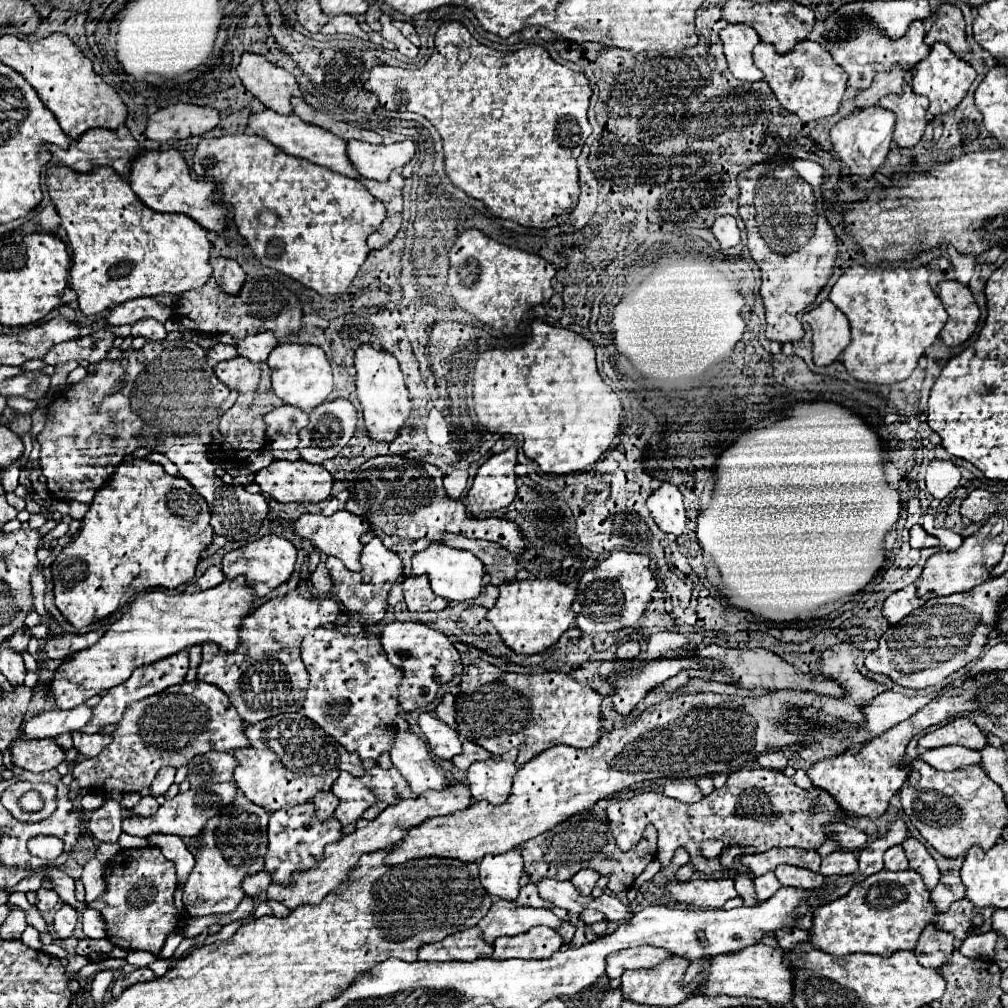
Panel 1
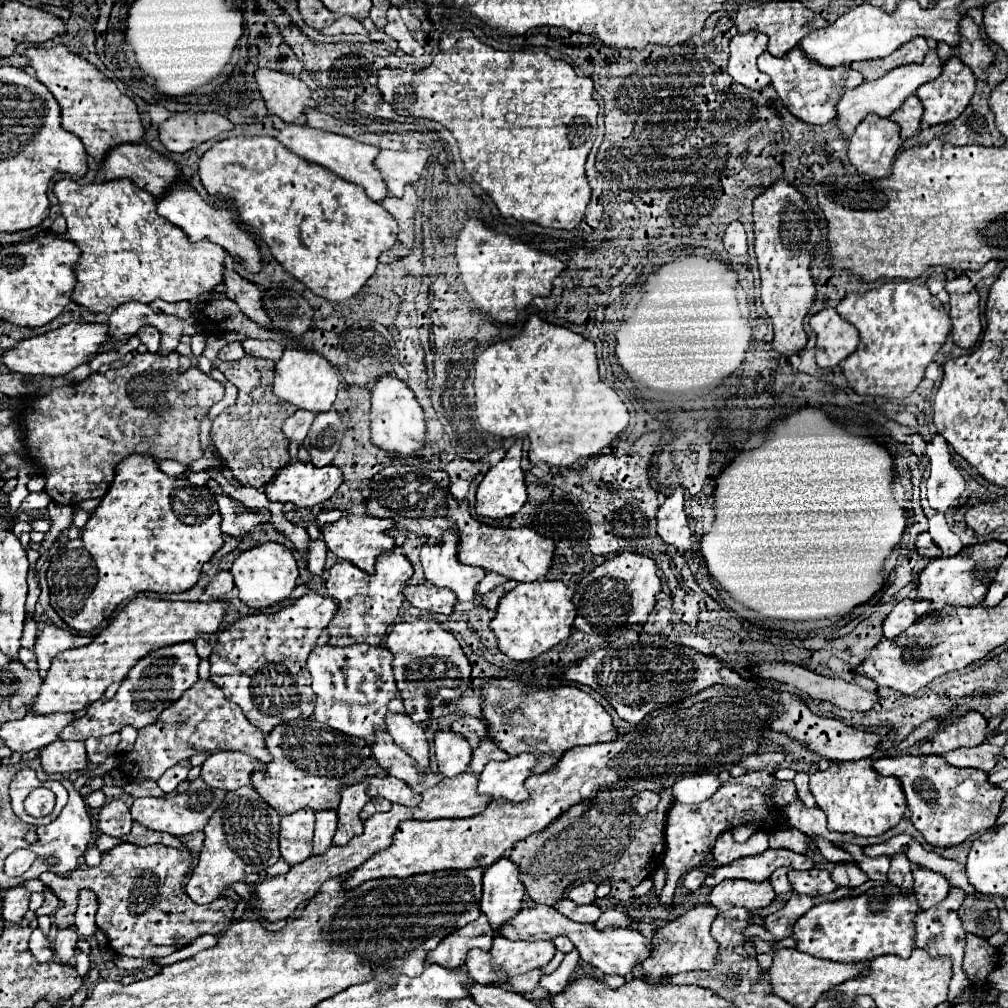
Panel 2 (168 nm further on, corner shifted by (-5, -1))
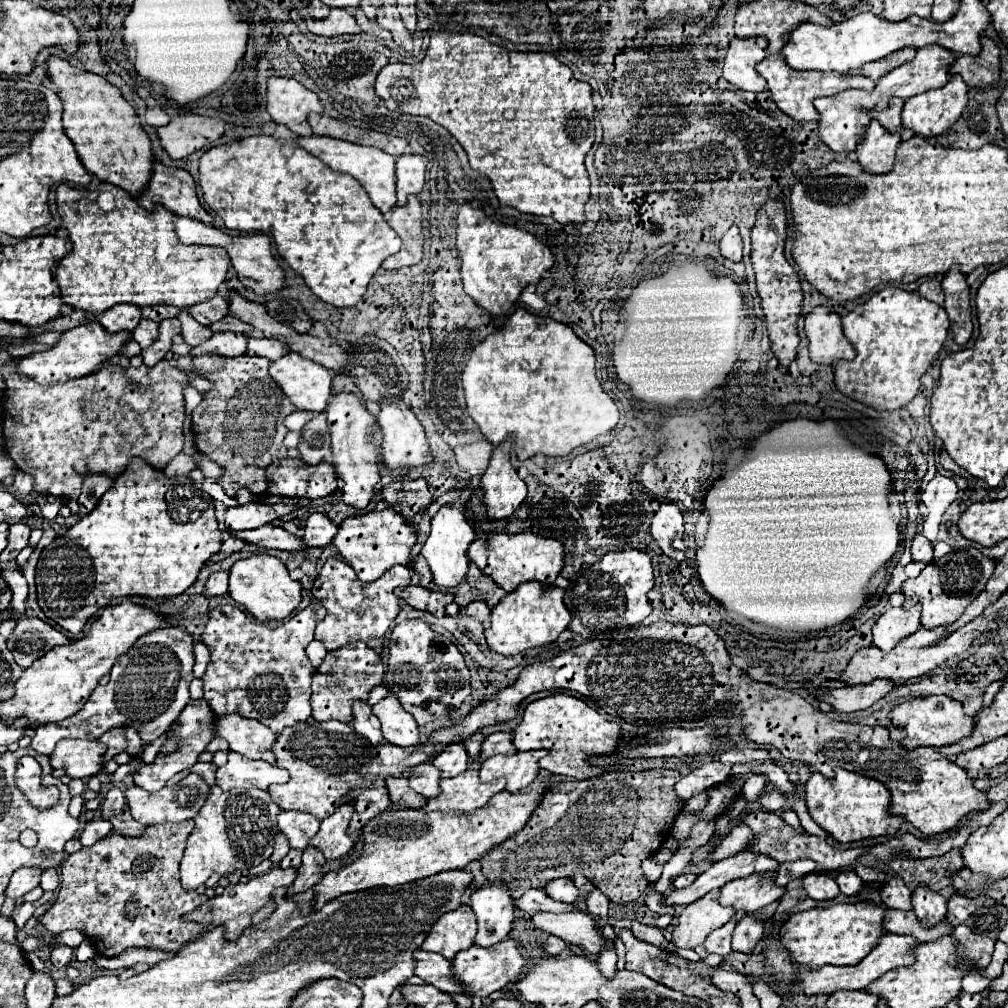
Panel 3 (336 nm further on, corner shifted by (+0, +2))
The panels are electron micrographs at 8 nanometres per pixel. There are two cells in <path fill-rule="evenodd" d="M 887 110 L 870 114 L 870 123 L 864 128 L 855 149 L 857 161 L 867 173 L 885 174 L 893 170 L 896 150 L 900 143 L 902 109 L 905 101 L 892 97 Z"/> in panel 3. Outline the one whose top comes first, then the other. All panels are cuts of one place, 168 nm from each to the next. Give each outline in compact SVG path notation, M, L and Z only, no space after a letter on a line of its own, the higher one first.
M892 97L888 102L887 110L871 113L870 118L879 121L890 133L898 133L904 129L902 123L902 109L905 101L900 97Z
M871 119L854 151L861 168L871 174L885 174L893 170L899 135L899 132L890 133L879 121Z

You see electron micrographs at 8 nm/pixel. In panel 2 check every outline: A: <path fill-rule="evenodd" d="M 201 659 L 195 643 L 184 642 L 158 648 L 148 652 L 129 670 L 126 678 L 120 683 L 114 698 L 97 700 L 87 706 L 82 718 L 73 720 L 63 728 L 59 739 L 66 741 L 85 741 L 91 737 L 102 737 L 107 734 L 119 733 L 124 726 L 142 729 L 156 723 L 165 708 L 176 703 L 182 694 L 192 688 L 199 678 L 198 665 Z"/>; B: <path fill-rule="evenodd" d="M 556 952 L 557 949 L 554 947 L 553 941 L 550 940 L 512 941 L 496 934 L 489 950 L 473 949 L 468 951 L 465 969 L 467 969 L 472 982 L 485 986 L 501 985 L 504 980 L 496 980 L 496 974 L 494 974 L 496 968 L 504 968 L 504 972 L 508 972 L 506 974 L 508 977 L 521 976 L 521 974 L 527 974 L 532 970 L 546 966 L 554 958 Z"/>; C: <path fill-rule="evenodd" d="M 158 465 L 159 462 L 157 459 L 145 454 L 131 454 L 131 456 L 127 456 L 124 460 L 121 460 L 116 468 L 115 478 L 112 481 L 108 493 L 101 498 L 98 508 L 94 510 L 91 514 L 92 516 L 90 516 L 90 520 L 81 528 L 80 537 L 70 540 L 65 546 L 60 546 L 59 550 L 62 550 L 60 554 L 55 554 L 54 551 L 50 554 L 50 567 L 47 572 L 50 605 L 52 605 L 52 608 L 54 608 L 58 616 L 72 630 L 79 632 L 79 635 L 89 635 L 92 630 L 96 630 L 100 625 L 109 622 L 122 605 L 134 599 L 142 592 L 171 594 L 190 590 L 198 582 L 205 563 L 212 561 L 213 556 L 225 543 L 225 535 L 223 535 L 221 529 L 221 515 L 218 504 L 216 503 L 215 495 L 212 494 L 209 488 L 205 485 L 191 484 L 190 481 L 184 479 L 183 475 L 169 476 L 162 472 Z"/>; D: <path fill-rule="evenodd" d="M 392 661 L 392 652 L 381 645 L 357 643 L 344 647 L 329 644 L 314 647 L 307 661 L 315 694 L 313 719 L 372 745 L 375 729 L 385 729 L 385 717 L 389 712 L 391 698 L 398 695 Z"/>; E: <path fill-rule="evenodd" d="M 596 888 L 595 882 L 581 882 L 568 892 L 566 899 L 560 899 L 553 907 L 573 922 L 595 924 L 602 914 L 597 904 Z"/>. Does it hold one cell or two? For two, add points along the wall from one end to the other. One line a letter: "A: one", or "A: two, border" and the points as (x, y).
A: one
B: one
C: one
D: one
E: two, border (567, 899), (579, 904), (596, 902)

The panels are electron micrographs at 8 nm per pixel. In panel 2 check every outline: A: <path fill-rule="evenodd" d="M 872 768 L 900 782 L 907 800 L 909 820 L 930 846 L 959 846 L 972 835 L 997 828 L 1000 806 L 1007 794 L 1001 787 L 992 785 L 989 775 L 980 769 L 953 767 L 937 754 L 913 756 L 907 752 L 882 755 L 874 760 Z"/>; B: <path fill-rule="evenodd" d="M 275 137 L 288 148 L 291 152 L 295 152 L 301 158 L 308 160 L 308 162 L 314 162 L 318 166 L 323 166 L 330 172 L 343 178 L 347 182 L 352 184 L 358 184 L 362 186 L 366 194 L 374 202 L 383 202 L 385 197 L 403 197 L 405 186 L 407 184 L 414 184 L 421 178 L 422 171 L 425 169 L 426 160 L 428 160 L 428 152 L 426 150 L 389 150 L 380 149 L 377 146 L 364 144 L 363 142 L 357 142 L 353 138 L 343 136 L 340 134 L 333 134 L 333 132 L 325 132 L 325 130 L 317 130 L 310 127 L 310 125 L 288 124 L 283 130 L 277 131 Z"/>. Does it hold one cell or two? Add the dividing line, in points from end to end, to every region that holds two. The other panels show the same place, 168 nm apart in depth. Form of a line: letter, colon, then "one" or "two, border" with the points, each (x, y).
A: one
B: two, border (381, 149), (374, 160), (374, 164), (382, 176), (389, 194)

